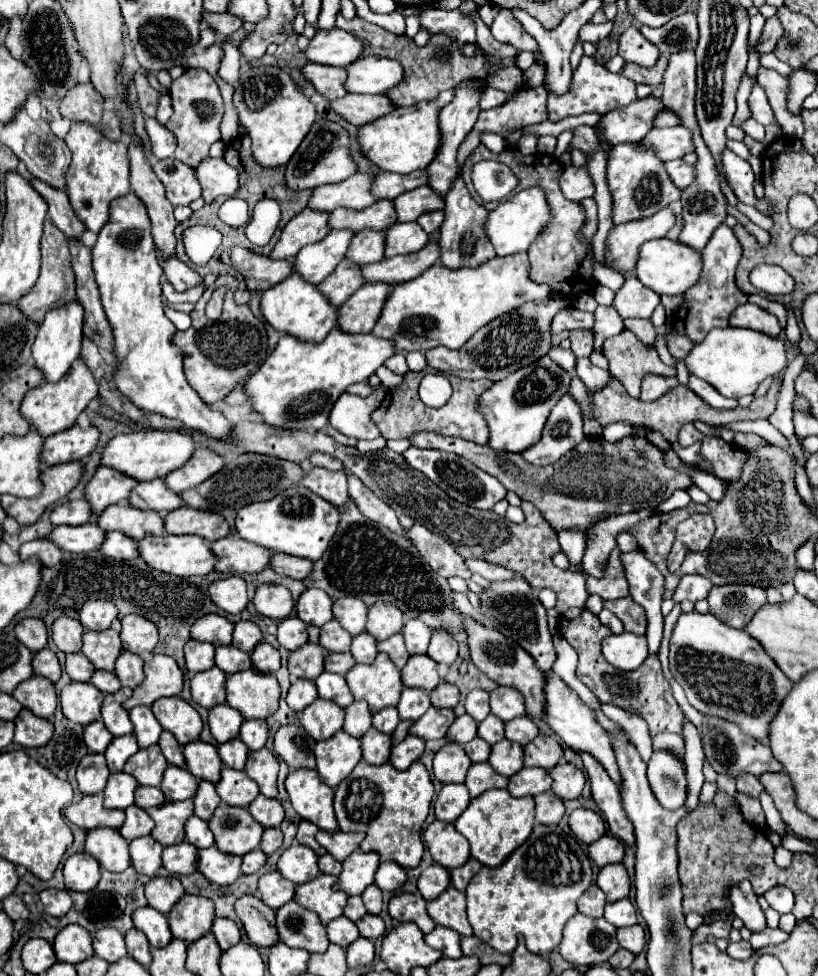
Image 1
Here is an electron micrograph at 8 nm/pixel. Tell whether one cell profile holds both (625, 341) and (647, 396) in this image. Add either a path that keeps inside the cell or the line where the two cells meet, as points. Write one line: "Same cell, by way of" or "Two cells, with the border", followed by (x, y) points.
Two cells, with the border (638, 396), (641, 392), (641, 383), (643, 382), (644, 376), (647, 376), (648, 374), (652, 373), (657, 374), (657, 377), (676, 377)

